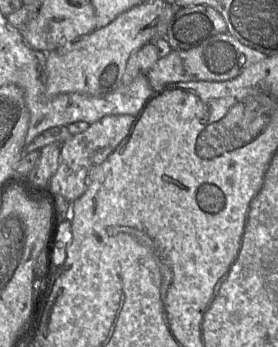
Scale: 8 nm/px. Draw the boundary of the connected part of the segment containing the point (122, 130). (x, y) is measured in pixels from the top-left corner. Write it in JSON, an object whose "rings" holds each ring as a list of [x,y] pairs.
{"rings":[[[129,114],[107,115],[90,124],[89,128],[73,135],[64,142],[60,149],[59,166],[50,180],[53,197],[63,196],[70,203],[80,198],[89,184],[89,176],[93,170],[101,165],[119,146],[130,131],[135,117]]]}

